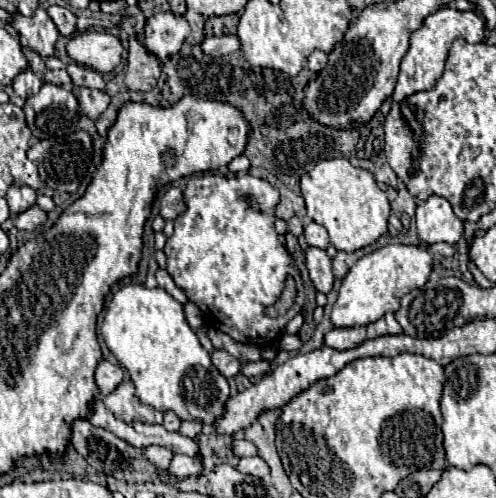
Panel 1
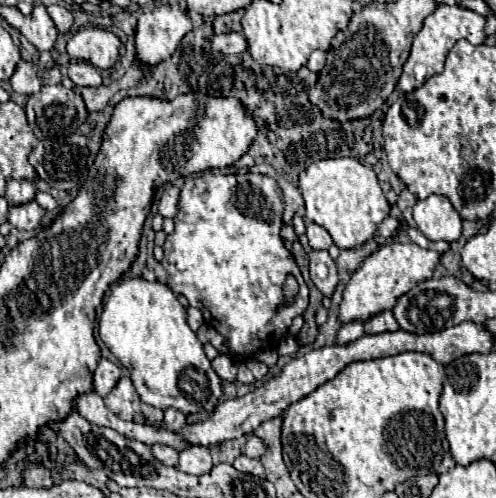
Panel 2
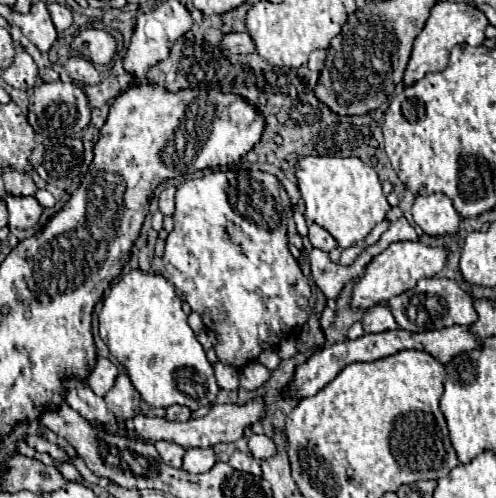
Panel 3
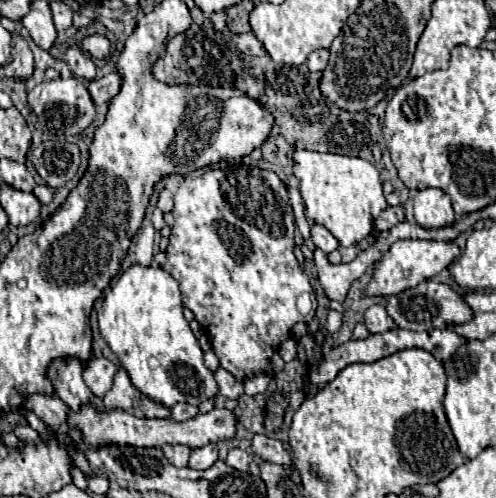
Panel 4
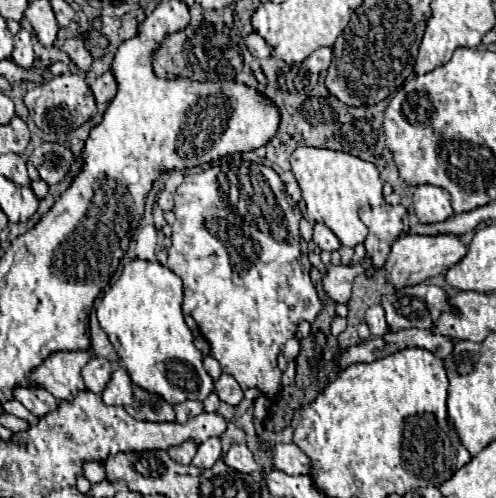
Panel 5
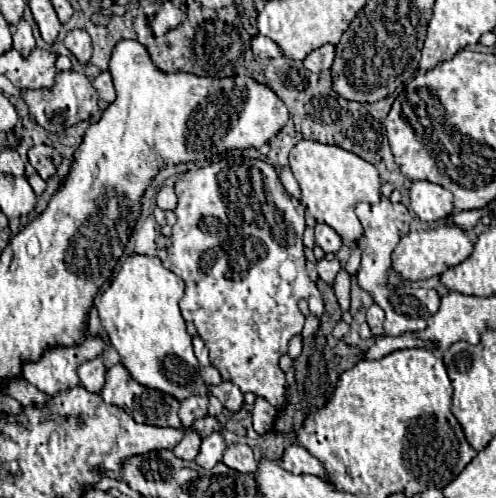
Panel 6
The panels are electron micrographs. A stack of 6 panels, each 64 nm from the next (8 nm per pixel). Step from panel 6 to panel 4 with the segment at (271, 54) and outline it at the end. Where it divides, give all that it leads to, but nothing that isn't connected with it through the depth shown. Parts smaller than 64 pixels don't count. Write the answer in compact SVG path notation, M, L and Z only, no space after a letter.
M248 32L248 34L238 34L238 36L236 36L236 48L238 48L240 52L244 52L244 54L250 54L250 56L264 56L264 54L266 54L262 42L260 42L252 32Z

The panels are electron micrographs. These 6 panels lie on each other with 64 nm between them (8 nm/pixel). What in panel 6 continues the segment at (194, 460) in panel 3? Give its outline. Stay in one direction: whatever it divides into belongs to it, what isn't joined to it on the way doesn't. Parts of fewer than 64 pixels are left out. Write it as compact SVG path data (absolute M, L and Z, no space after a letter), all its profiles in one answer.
M212 432L202 440L202 448L200 448L200 454L196 456L196 464L206 470L212 470L222 460L224 450L226 450L224 436L220 432Z

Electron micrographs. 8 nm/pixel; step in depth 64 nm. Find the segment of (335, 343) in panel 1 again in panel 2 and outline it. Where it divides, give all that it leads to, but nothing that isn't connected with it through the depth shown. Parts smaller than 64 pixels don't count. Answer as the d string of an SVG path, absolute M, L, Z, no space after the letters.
M348 322L344 324L340 330L338 330L338 338L336 338L336 344L350 344L354 340L358 340L360 336L364 336L364 328L362 328L362 322Z

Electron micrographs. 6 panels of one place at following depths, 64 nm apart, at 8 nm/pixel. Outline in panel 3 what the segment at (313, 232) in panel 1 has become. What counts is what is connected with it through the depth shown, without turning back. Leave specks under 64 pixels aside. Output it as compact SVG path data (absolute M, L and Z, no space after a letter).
M310 224L308 238L310 238L314 248L320 248L324 252L330 252L332 248L336 248L336 240L332 238L332 234L328 230L324 230L322 226L318 226L318 224Z

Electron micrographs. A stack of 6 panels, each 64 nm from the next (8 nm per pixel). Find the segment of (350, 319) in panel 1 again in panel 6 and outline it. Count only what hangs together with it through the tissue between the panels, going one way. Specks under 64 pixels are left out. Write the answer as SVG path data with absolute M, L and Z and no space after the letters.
M448 220L420 232L410 230L406 236L402 236L392 254L392 268L398 270L408 280L426 280L464 262L472 254L472 250L474 250L474 240L454 220Z

